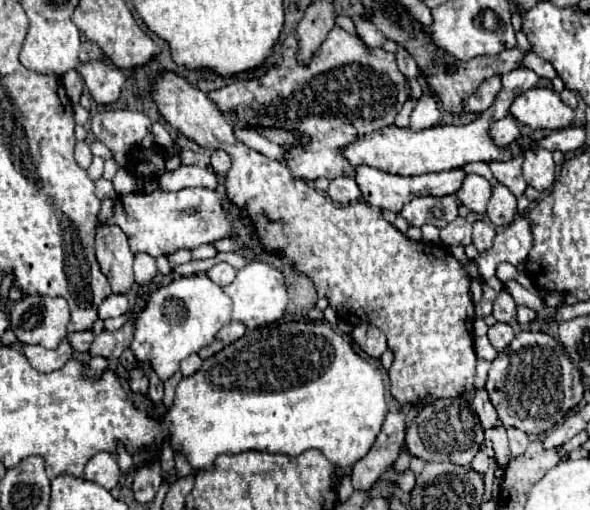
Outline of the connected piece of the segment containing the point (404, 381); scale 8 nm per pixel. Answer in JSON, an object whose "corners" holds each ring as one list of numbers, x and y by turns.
{"corners":[[163,71,163,73,159,73,159,75,157,75,157,81,153,83,151,97,155,99,155,105,157,105,159,113,163,115,163,119,165,119,171,127,179,129,185,137,193,139,195,143,199,143,199,145,205,147,205,149,223,149,223,151,227,151,227,153,233,157,233,167,230,168,225,178,225,191,227,191,227,197,231,199,231,203,239,207,241,215,245,215,245,217,251,219,251,229,253,229,253,233,255,233,255,237,257,237,261,249,263,249,265,253,275,253,275,255,287,257,287,259,291,261,291,267,293,267,295,271,299,271,299,273,311,277,313,283,315,283,317,295,329,299,331,309,335,309,335,313,339,315,341,321,349,323,349,325,369,323,369,325,379,327,379,329,385,333,387,345,389,345,389,349,393,351,393,357,395,357,395,359,393,359,393,365,391,365,391,369,389,369,389,391,391,391,393,399,395,399,399,405,407,405,407,403,409,403,409,405,415,405,417,411,419,411,419,409,423,407,423,405,417,405,417,401,419,401,421,397,423,397,427,403,433,403,435,399,459,397,459,395,463,395,463,393,467,393,467,391,473,389,473,377,475,377,475,361,477,361,477,357,475,357,475,349,473,349,475,305,473,305,473,299,471,299,471,293,469,293,471,277,469,277,469,273,465,271,465,267,453,257,451,249,447,249,447,247,443,247,443,245,439,245,439,243,427,243,427,245,425,245,425,243,413,243,413,241,409,241,403,233,399,233,391,223,387,223,387,221,383,219,383,215,381,215,379,209,369,207,365,201,357,201,357,203,351,203,351,205,343,205,343,207,341,207,341,205,333,203,323,191,317,191,315,187,307,185,303,179,293,177,293,173,289,171,287,165,283,165,283,163,279,163,279,161,273,161,273,159,267,159,265,155,261,155,261,153,257,153,257,151,245,147,245,145,243,145,241,141,237,141,237,137,233,135,233,127,231,127,229,119,219,111,219,107,217,107,199,87,187,83,187,81,185,81,183,77,179,77,177,73,173,73,173,71]]}

